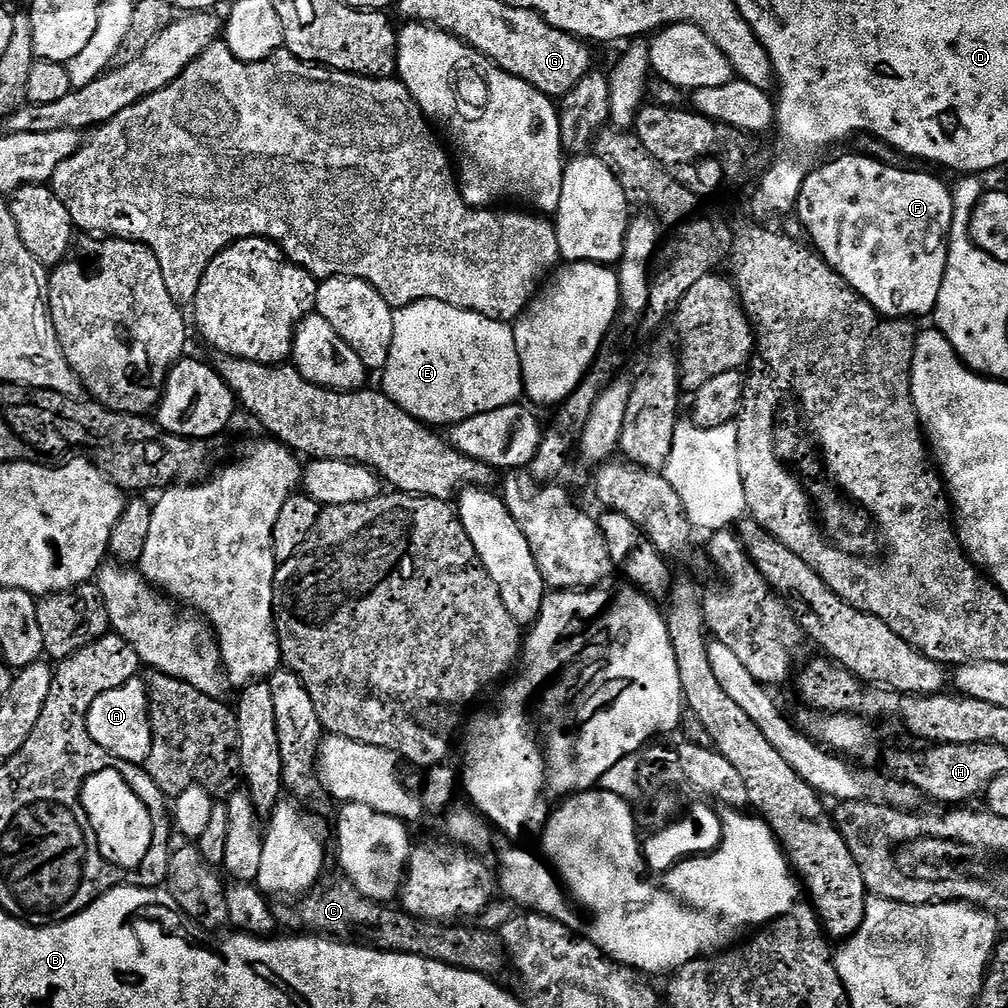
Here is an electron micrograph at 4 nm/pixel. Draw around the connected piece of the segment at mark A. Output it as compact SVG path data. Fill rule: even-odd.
M137 678L118 686L114 690L106 690L106 694L98 694L88 711L88 733L102 750L106 750L114 758L122 758L122 762L130 762L141 766L147 765L150 746L152 745L152 727L148 717L148 686L143 679Z

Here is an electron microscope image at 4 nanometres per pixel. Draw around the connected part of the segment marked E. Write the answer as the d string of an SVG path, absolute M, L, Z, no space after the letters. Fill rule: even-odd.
M419 300L395 309L392 317L394 338L390 342L388 361L382 369L382 391L415 420L429 426L451 426L466 418L474 418L479 412L515 404L524 396L524 379L511 323L491 320L467 308L455 308L434 300Z

